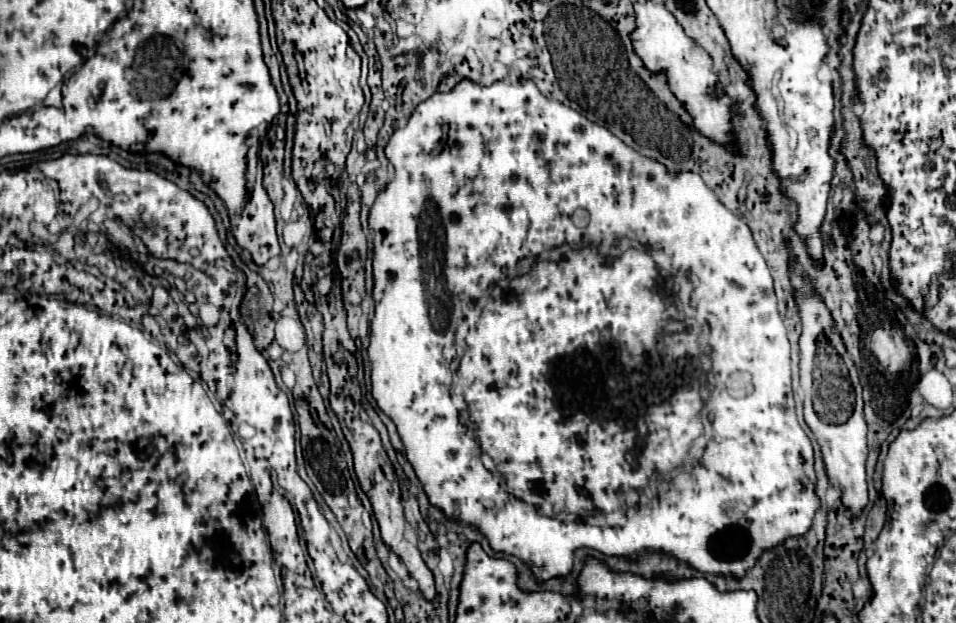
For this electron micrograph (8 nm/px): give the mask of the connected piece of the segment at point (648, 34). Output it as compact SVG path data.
M651 2L637 4L635 14L637 14L637 30L633 32L633 44L645 66L649 66L649 70L665 70L673 94L683 102L683 106L693 116L693 124L697 126L697 130L707 138L713 138L715 142L727 144L731 140L731 130L733 130L731 124L733 108L729 96L715 98L711 94L717 76L711 72L709 54L705 54L705 50L701 50L697 42L685 36L683 28L669 14L669 10L665 10L663 4L661 6Z

